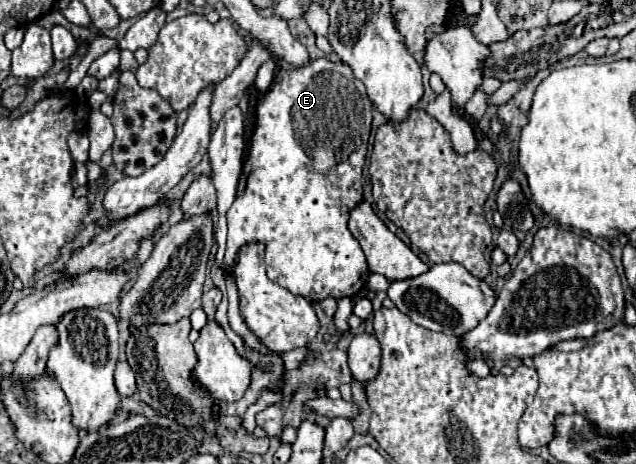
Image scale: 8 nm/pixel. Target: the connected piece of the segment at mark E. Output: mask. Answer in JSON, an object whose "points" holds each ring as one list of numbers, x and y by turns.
{"points":[[317,59,311,61,307,67,299,67,299,69,291,69,283,75,281,81,273,83,269,87,267,93,261,95,259,103,257,103,257,127,253,131,251,137,251,149,249,149,249,157,243,165,243,173,239,177,239,187,237,187,237,199,231,205,229,213,227,213,227,221,229,221,229,237,227,237,227,249,225,249,225,269,231,269,235,265,235,257,237,251,247,245,247,243,263,243,265,245,265,267,267,267,267,277,275,283,279,283,281,287,289,289,295,295,303,295,309,301,321,301,323,297,353,297,357,291,361,291,367,283,369,277,369,269,367,269,367,261,365,261,365,253,359,245,359,241,351,235,351,231,347,229,347,219,349,213,355,205,359,205,363,201,363,187,361,187,361,169,365,163,365,153,367,153,367,139,369,139,369,131,371,131,371,111,373,105,365,93,365,85,355,79,355,75,351,73,349,65,337,61,329,61,329,59]]}

